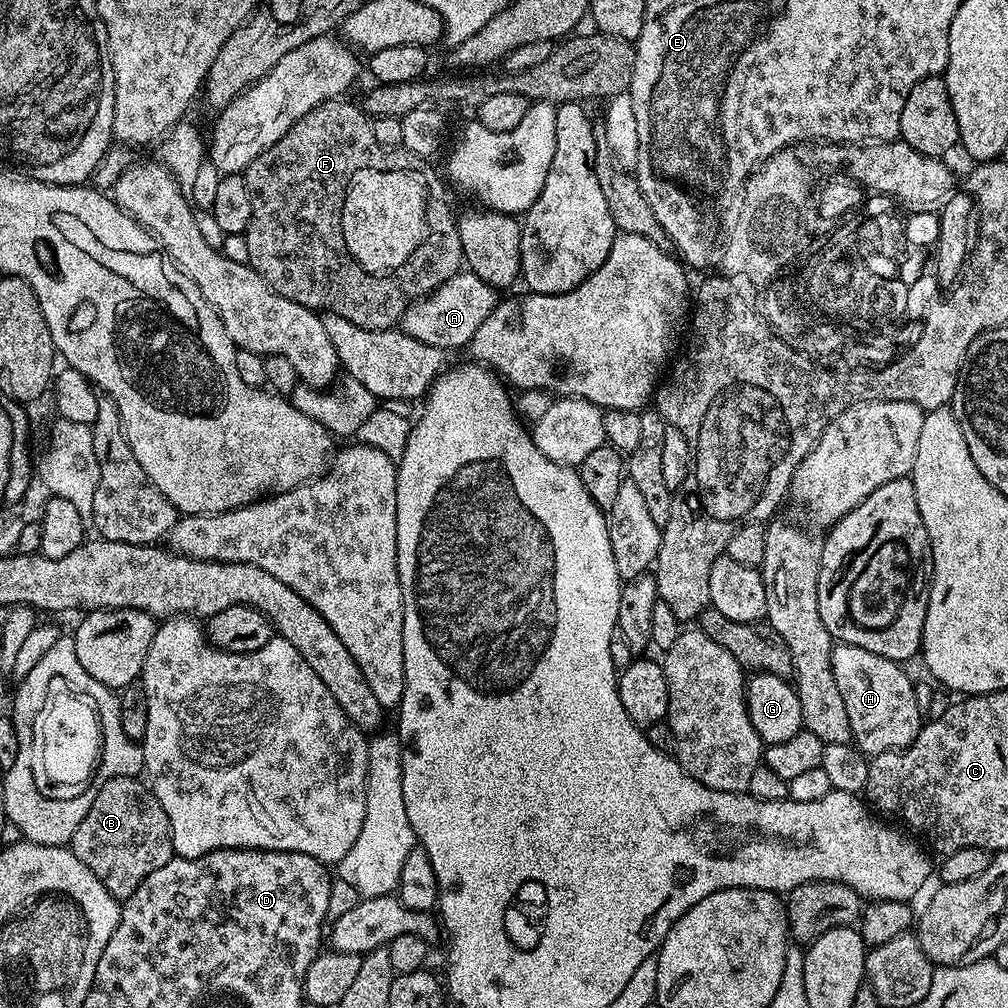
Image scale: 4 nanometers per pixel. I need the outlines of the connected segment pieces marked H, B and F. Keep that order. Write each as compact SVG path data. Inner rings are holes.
M837 643L832 649L834 682L838 682L838 694L842 694L842 702L846 702L846 718L850 721L853 741L867 757L907 748L922 727L924 718L916 698L916 684L900 668L903 667L897 661L870 654L870 650L862 650L858 646Z
M119 776L98 790L94 806L86 810L86 818L82 818L72 832L70 847L75 856L94 870L109 894L120 902L134 894L158 866L166 866L174 855L172 827L166 810L162 810L151 787L134 776Z
M348 98L327 100L310 110L310 114L298 118L274 146L258 154L242 173L246 190L250 190L252 211L252 221L243 235L249 251L248 267L253 268L275 292L282 294L282 298L290 298L317 314L342 314L342 318L366 330L386 330L399 325L409 306L454 278L461 271L464 255L458 232L452 232L452 236L436 236L436 244L420 248L420 256L416 256L400 276L392 276L392 280L368 280L368 275L344 256L344 240L340 240L340 224L336 224L340 192L344 192L344 180L348 180L348 172L352 172L356 164L380 164L383 147L374 142L372 122L373 117L359 103L351 104Z

